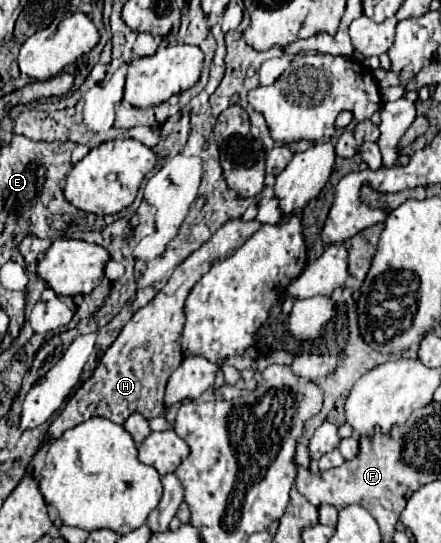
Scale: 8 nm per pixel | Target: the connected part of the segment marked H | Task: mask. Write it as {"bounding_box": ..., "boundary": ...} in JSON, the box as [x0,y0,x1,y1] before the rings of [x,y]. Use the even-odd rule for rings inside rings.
{"bounding_box":[49,218,259,440],"boundary":[[[233,218],[231,222],[225,222],[199,250],[195,250],[185,262],[175,268],[163,290],[147,306],[137,310],[133,318],[125,324],[117,340],[103,354],[93,376],[85,380],[81,388],[67,400],[59,416],[49,426],[49,440],[59,438],[65,430],[93,416],[103,416],[115,424],[123,424],[131,412],[141,412],[147,420],[165,414],[163,392],[169,376],[179,368],[183,360],[179,340],[185,324],[183,306],[189,290],[205,272],[209,272],[213,262],[231,256],[259,228],[259,220],[247,222],[243,218]]]}

